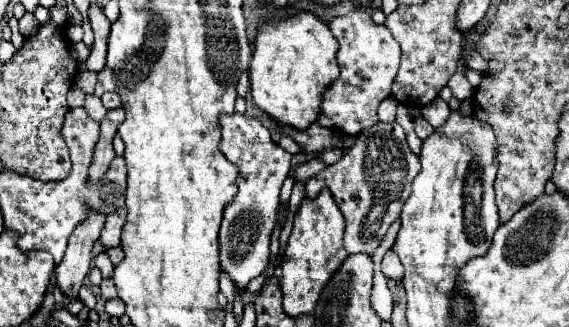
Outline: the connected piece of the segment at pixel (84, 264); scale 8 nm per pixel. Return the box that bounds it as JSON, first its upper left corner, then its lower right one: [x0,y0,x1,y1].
[55,206,105,296]

